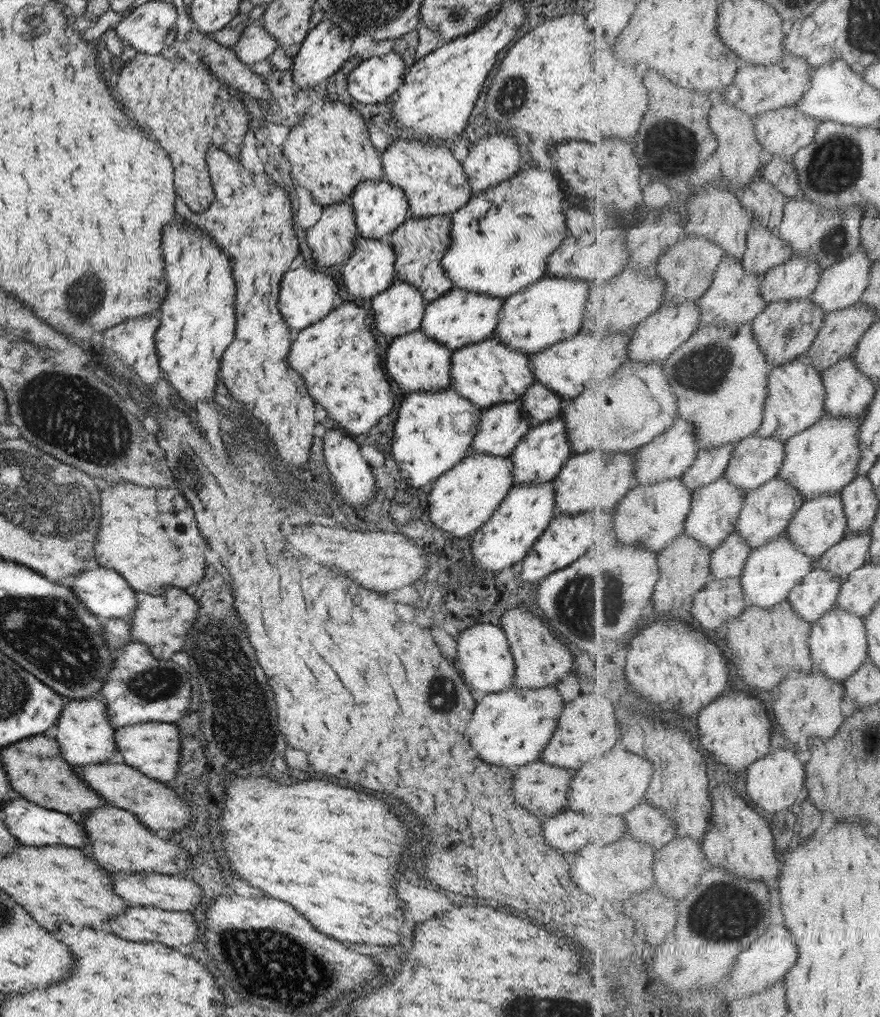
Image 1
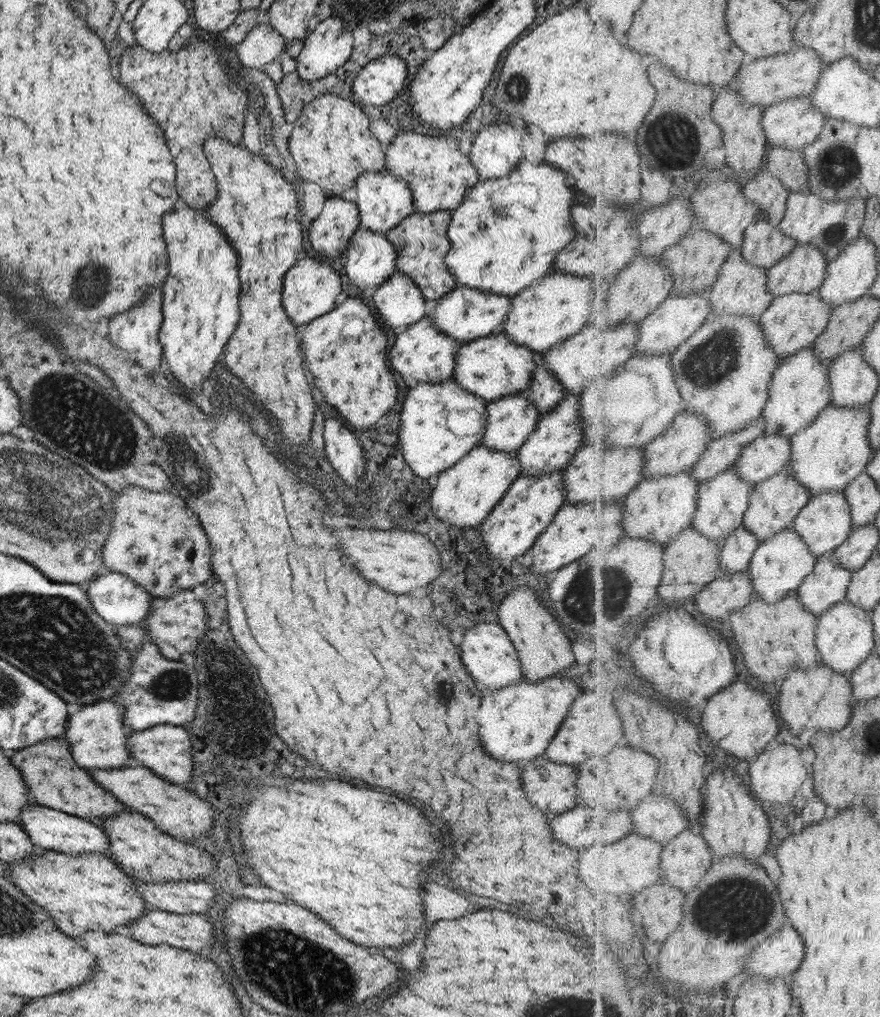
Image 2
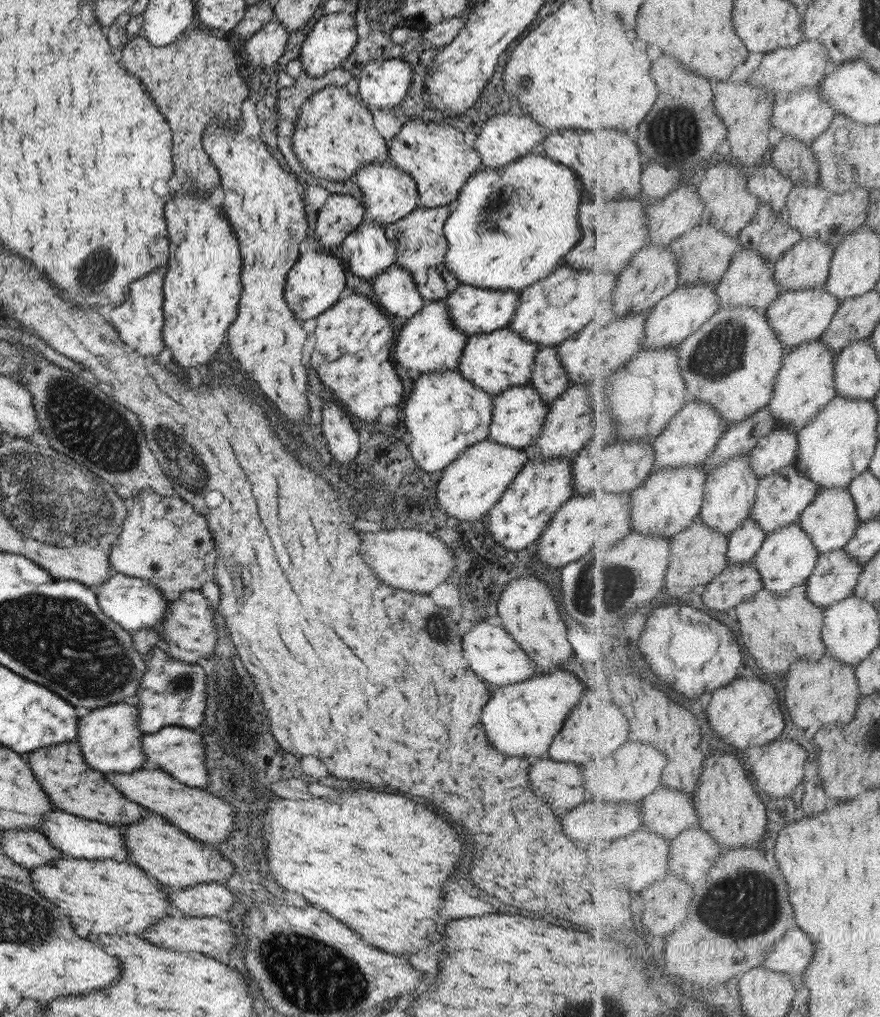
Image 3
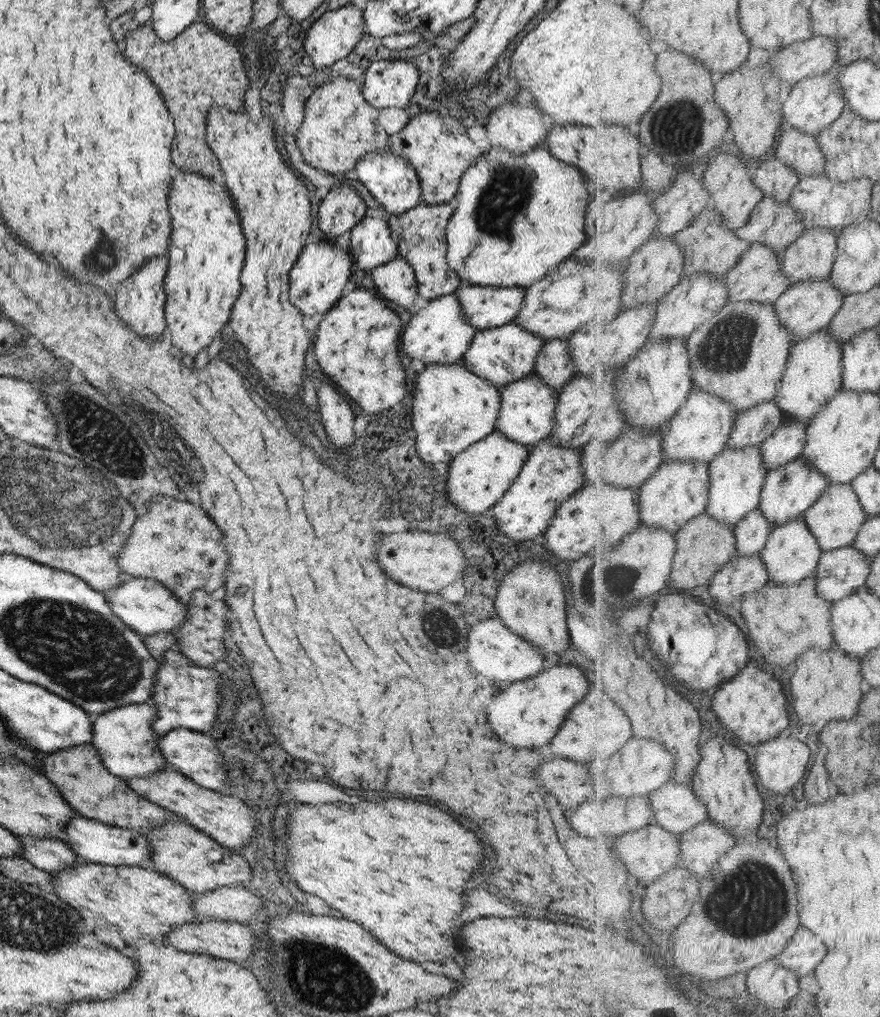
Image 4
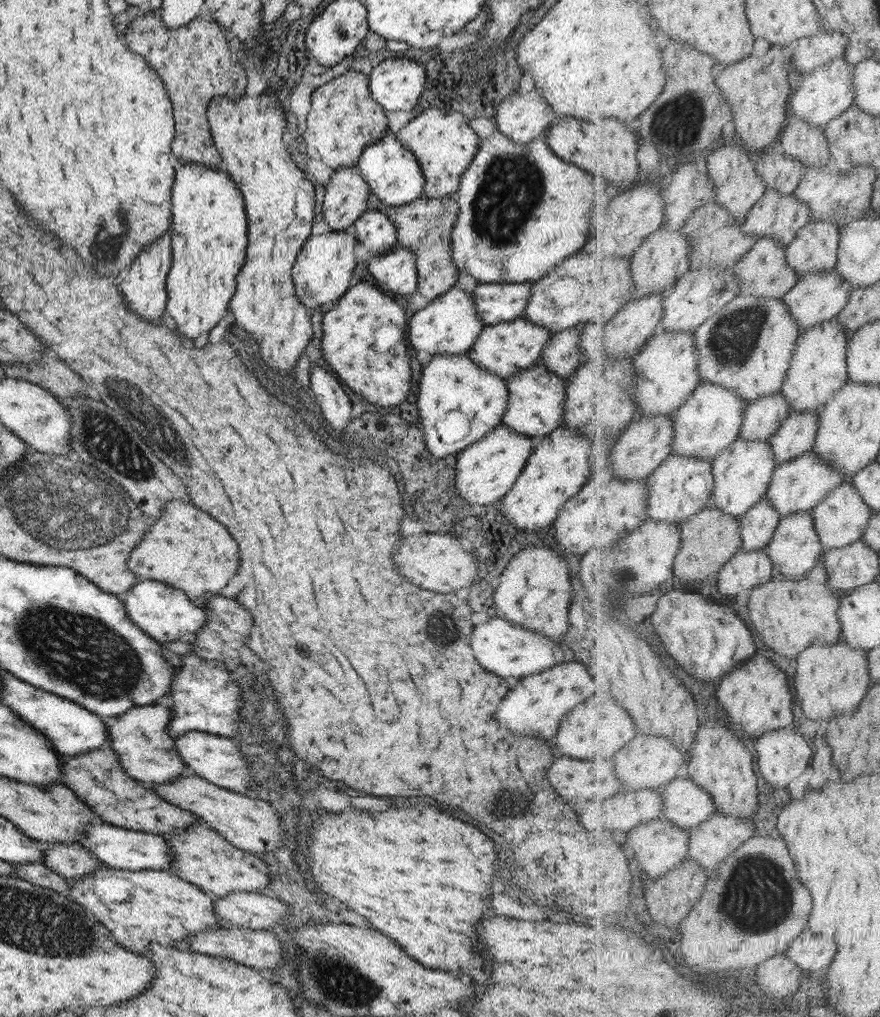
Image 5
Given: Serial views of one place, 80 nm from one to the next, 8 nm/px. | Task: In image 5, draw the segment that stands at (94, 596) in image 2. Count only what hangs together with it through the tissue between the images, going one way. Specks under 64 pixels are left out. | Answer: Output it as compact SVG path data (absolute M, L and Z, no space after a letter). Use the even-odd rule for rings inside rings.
M139 579L127 592L119 593L116 597L123 603L125 612L133 624L157 642L174 640L191 642L196 632L208 622L203 607L189 600L183 591L157 580Z

